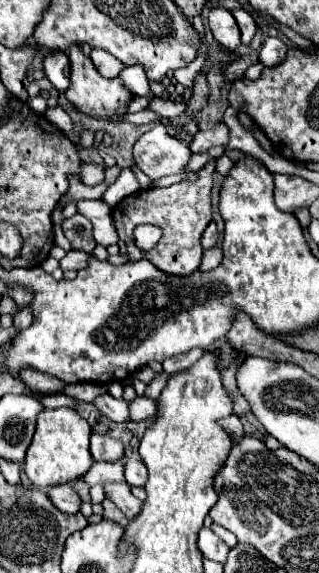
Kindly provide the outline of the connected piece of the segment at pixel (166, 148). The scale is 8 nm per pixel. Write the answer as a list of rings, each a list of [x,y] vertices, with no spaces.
[[[158,122],[152,130],[142,134],[134,144],[136,168],[150,180],[180,174],[190,158],[190,148],[166,134],[166,126]]]

